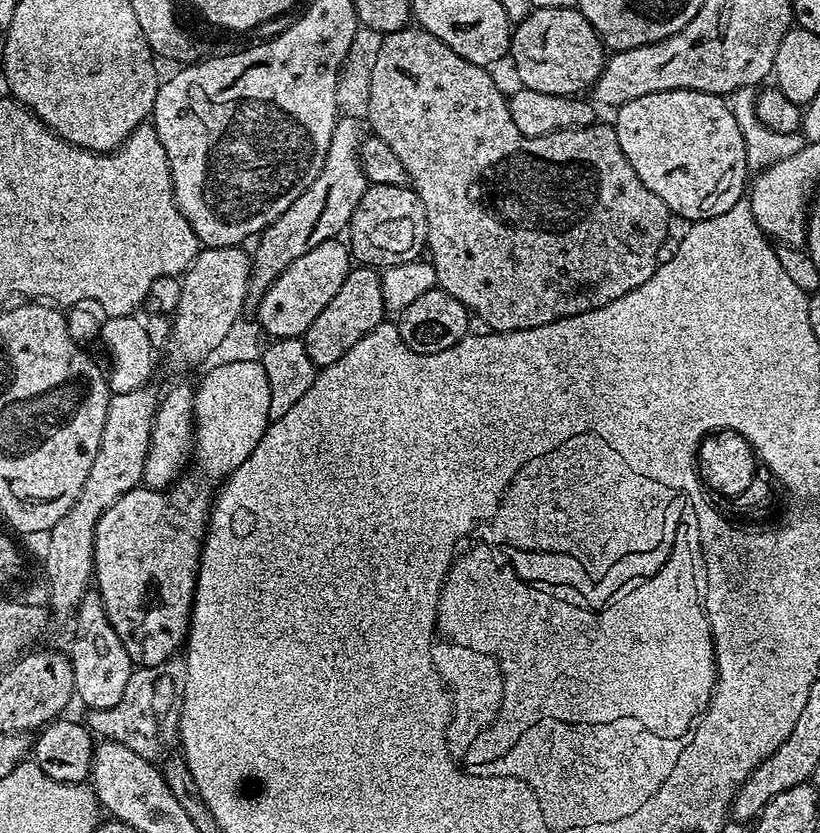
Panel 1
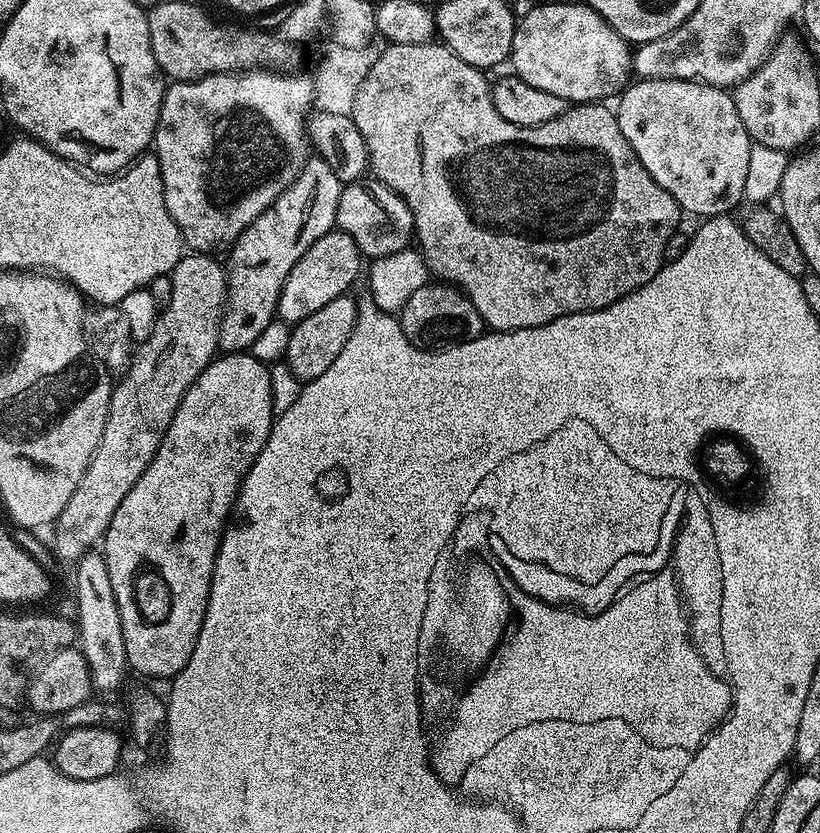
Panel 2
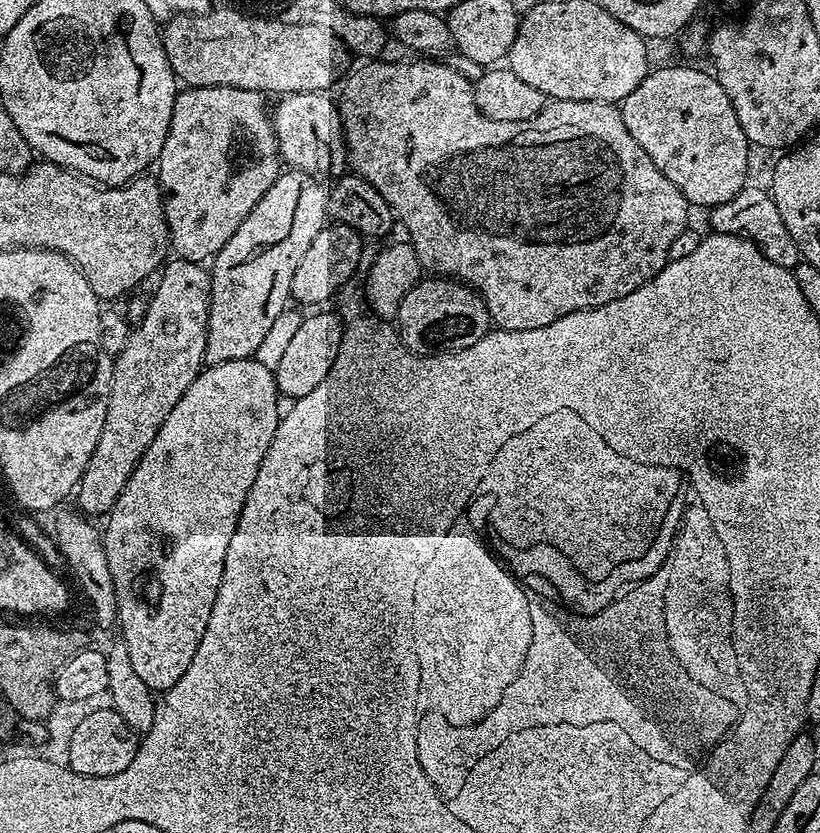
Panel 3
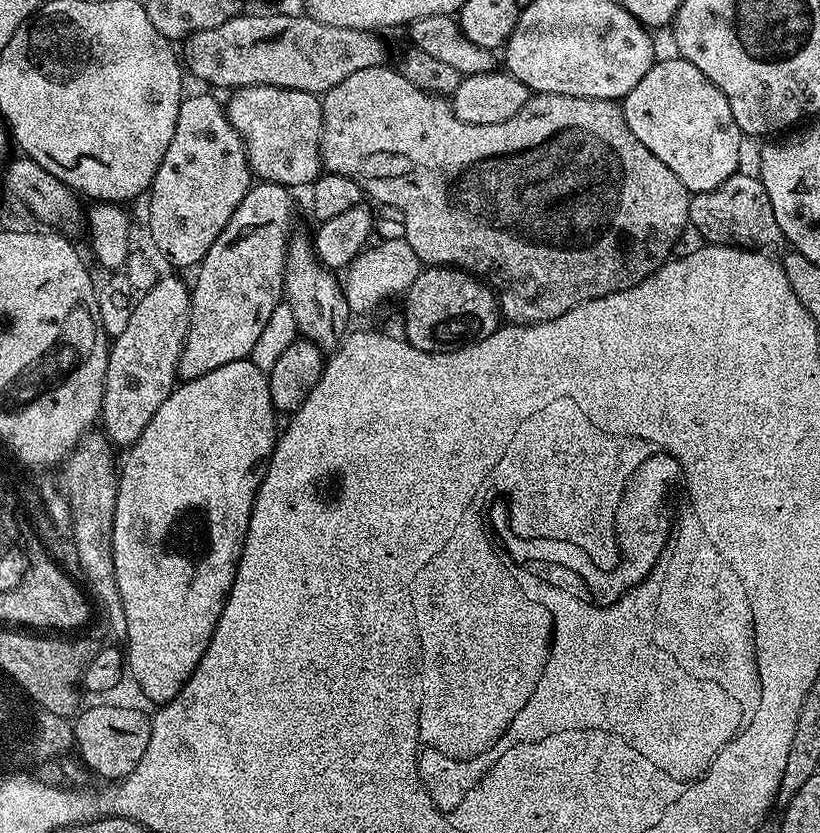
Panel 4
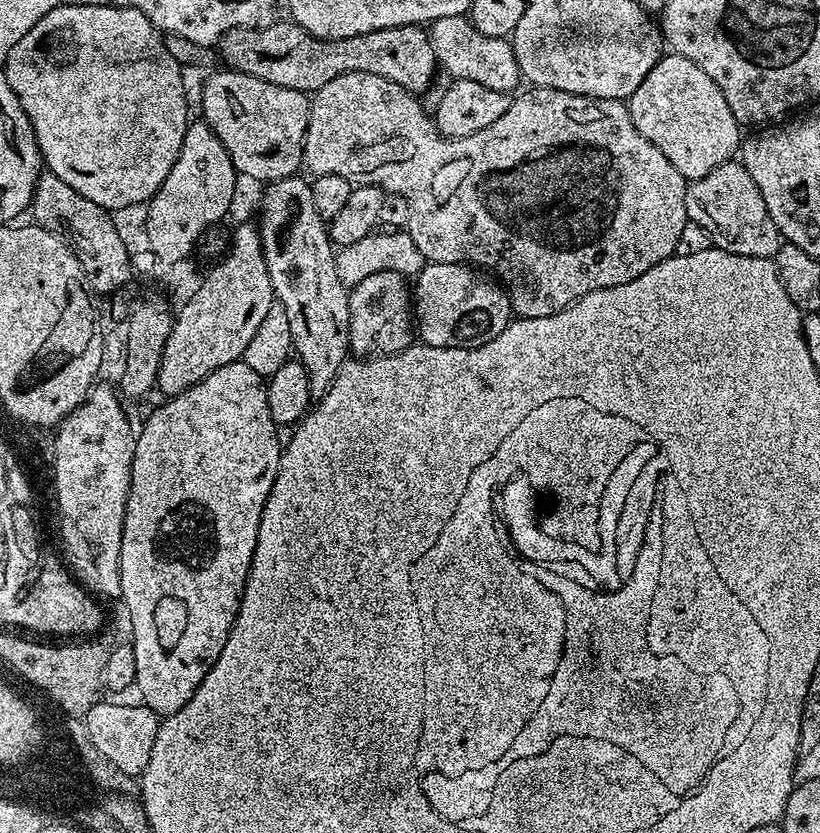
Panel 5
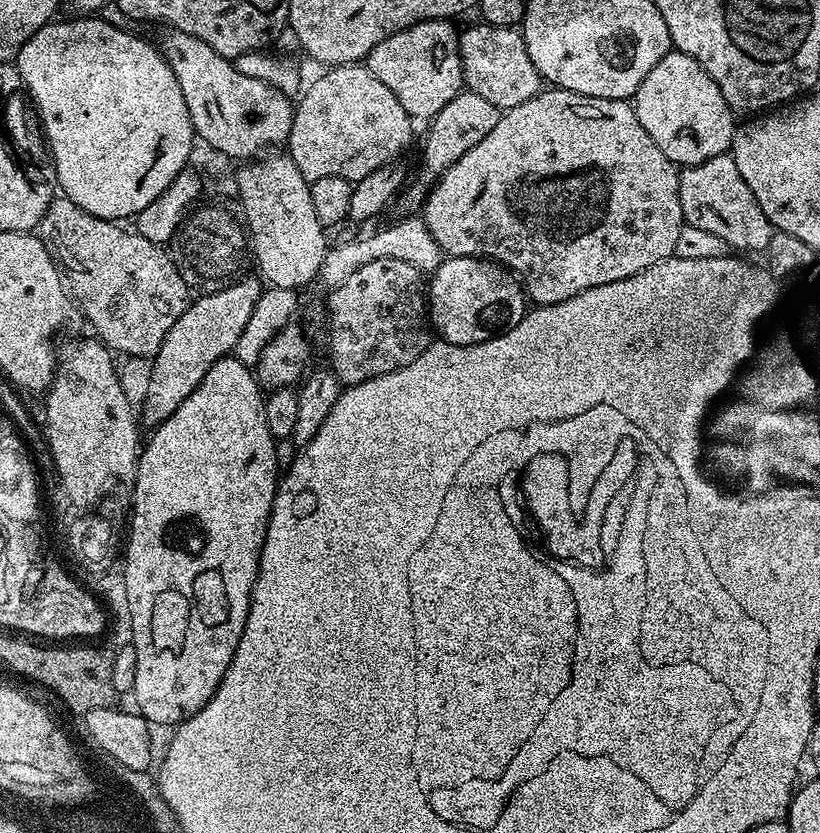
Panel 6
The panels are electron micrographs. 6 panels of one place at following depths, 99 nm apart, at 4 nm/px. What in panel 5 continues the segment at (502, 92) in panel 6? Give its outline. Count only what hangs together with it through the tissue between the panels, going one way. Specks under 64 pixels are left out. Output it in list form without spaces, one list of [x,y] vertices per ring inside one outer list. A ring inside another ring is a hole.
[[[467,15],[433,20],[427,29],[427,34],[439,67],[443,71],[445,68],[452,80],[479,82],[490,90],[509,94],[515,93],[521,87],[519,86],[522,84],[520,67],[518,58],[514,58],[511,39],[490,38],[486,34],[478,34],[478,30],[474,30],[471,19]]]

